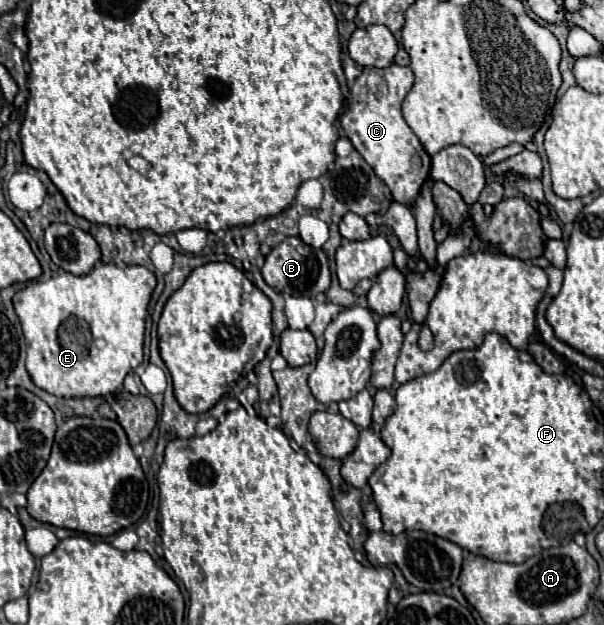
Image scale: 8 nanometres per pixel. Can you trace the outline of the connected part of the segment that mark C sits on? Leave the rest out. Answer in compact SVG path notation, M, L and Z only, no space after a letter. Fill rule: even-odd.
M391 64L387 68L365 68L363 74L355 80L353 88L349 90L347 106L341 116L343 134L353 142L355 150L363 156L363 160L373 168L379 180L383 180L395 202L411 204L415 202L421 186L429 178L431 160L425 154L421 142L407 126L401 114L401 102L413 86L413 72L407 66ZM375 72L379 82L369 86L369 74Z

